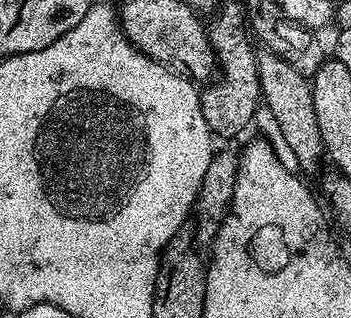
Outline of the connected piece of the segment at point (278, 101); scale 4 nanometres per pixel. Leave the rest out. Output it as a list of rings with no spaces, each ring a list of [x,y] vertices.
[[[266,48],[256,53],[255,63],[262,105],[265,110],[267,106],[284,144],[291,149],[296,162],[294,165],[304,175],[313,173],[318,168],[319,161],[324,161],[325,151],[321,140],[321,128],[317,128],[317,111],[313,108],[313,92],[308,75],[302,74],[288,61],[281,60],[281,56]]]

